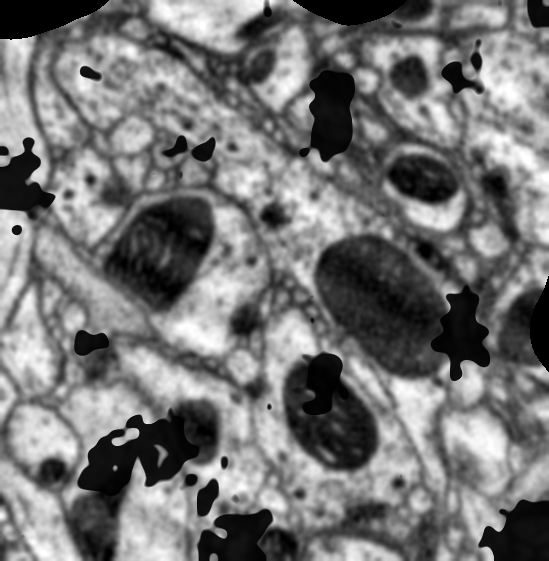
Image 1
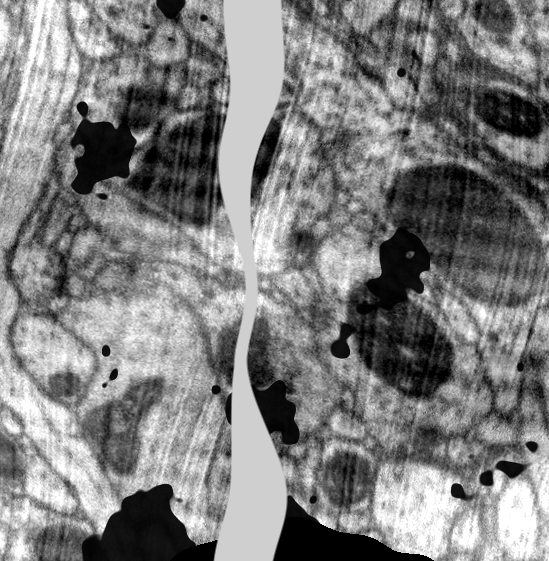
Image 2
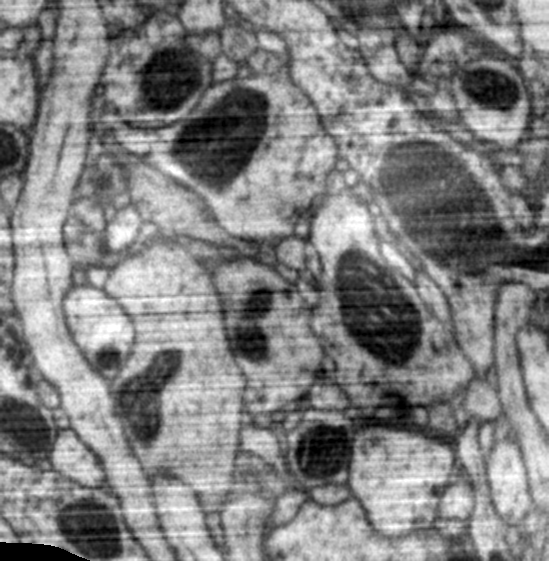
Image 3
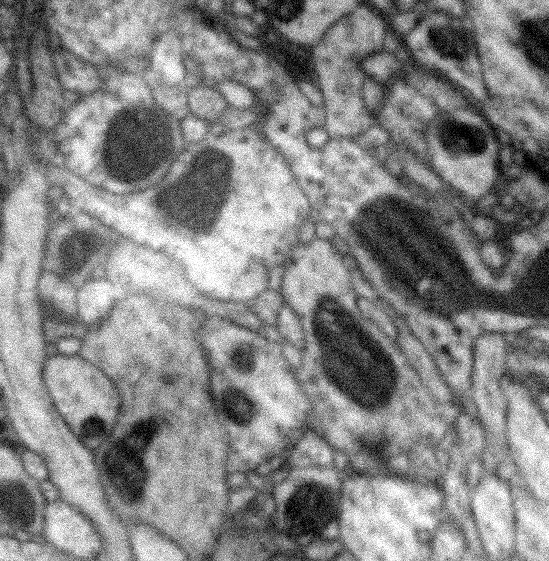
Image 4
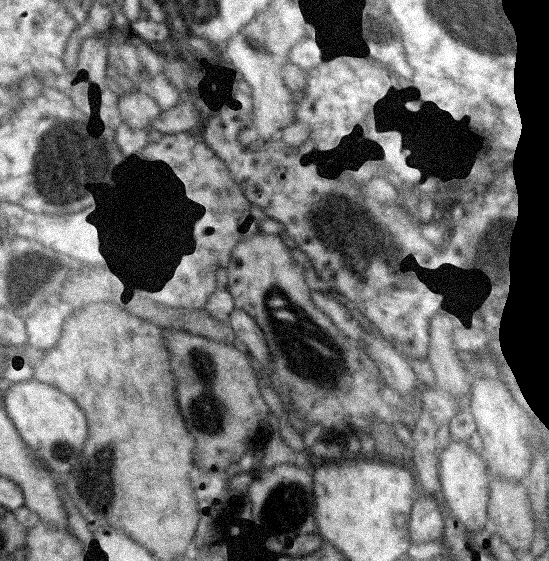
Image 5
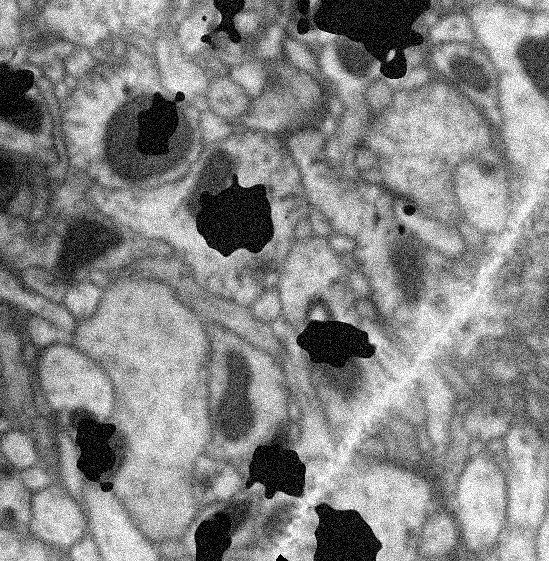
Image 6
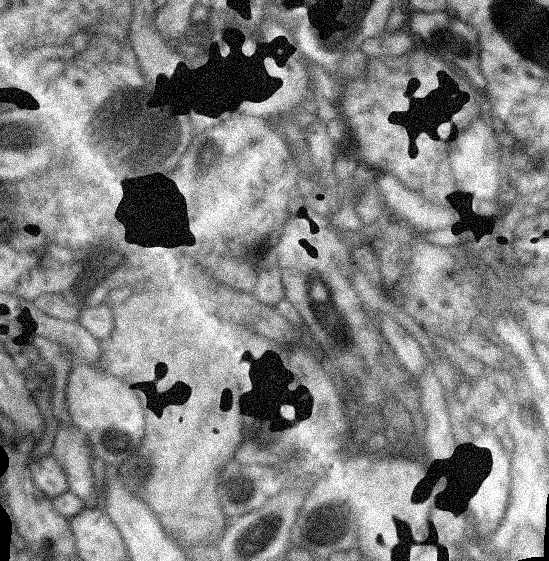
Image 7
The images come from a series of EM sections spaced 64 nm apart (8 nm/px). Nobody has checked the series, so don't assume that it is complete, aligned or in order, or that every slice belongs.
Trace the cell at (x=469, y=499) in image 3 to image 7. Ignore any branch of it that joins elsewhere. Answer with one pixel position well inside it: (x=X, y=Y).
(x=447, y=522)

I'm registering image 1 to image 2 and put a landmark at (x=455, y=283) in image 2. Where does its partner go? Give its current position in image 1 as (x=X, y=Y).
(x=370, y=354)

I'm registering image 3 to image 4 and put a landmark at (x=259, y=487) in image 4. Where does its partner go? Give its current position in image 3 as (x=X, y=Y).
(x=274, y=429)

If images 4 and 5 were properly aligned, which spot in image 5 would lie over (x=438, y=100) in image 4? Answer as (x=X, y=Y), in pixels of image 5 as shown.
(x=363, y=85)

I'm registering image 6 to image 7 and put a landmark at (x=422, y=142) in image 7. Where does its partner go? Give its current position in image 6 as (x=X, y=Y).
(x=435, y=173)

